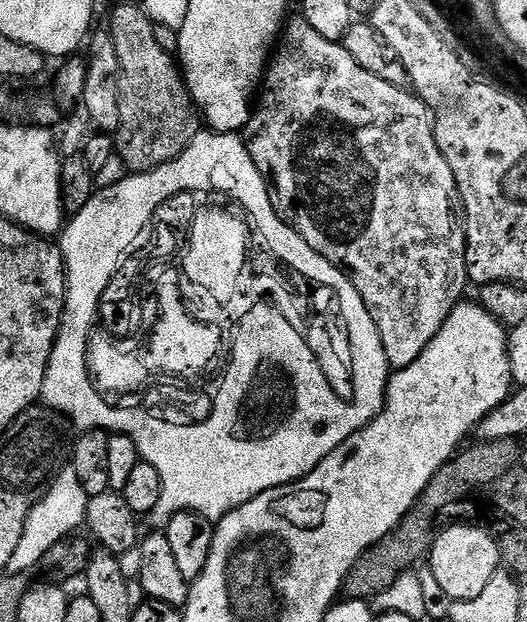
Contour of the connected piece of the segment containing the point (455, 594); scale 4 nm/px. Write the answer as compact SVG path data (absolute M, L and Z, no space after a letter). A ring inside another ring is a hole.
M454 522L448 528L438 531L431 541L431 547L427 557L427 565L433 571L433 580L437 583L437 588L443 595L449 596L450 601L470 600L479 598L479 594L491 582L491 578L502 567L501 551L494 540L492 532L473 522Z

